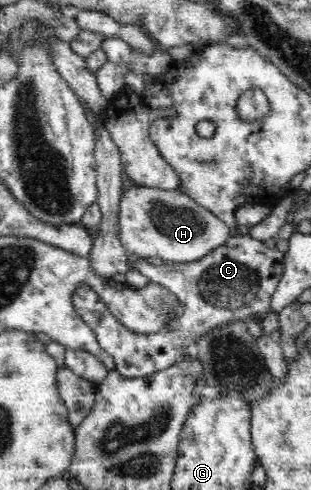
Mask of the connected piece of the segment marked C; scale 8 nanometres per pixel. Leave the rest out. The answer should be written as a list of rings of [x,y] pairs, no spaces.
[[[245,232],[231,234],[219,248],[209,251],[195,262],[167,262],[161,266],[149,264],[144,258],[131,259],[131,270],[141,273],[149,281],[168,288],[177,296],[185,312],[169,334],[137,334],[125,328],[110,313],[107,305],[89,285],[80,284],[73,292],[73,307],[96,335],[103,351],[114,358],[114,369],[123,378],[141,378],[173,366],[180,357],[194,351],[195,344],[207,335],[211,328],[225,326],[233,320],[263,318],[270,310],[270,302],[283,276],[284,253],[267,248]]]

